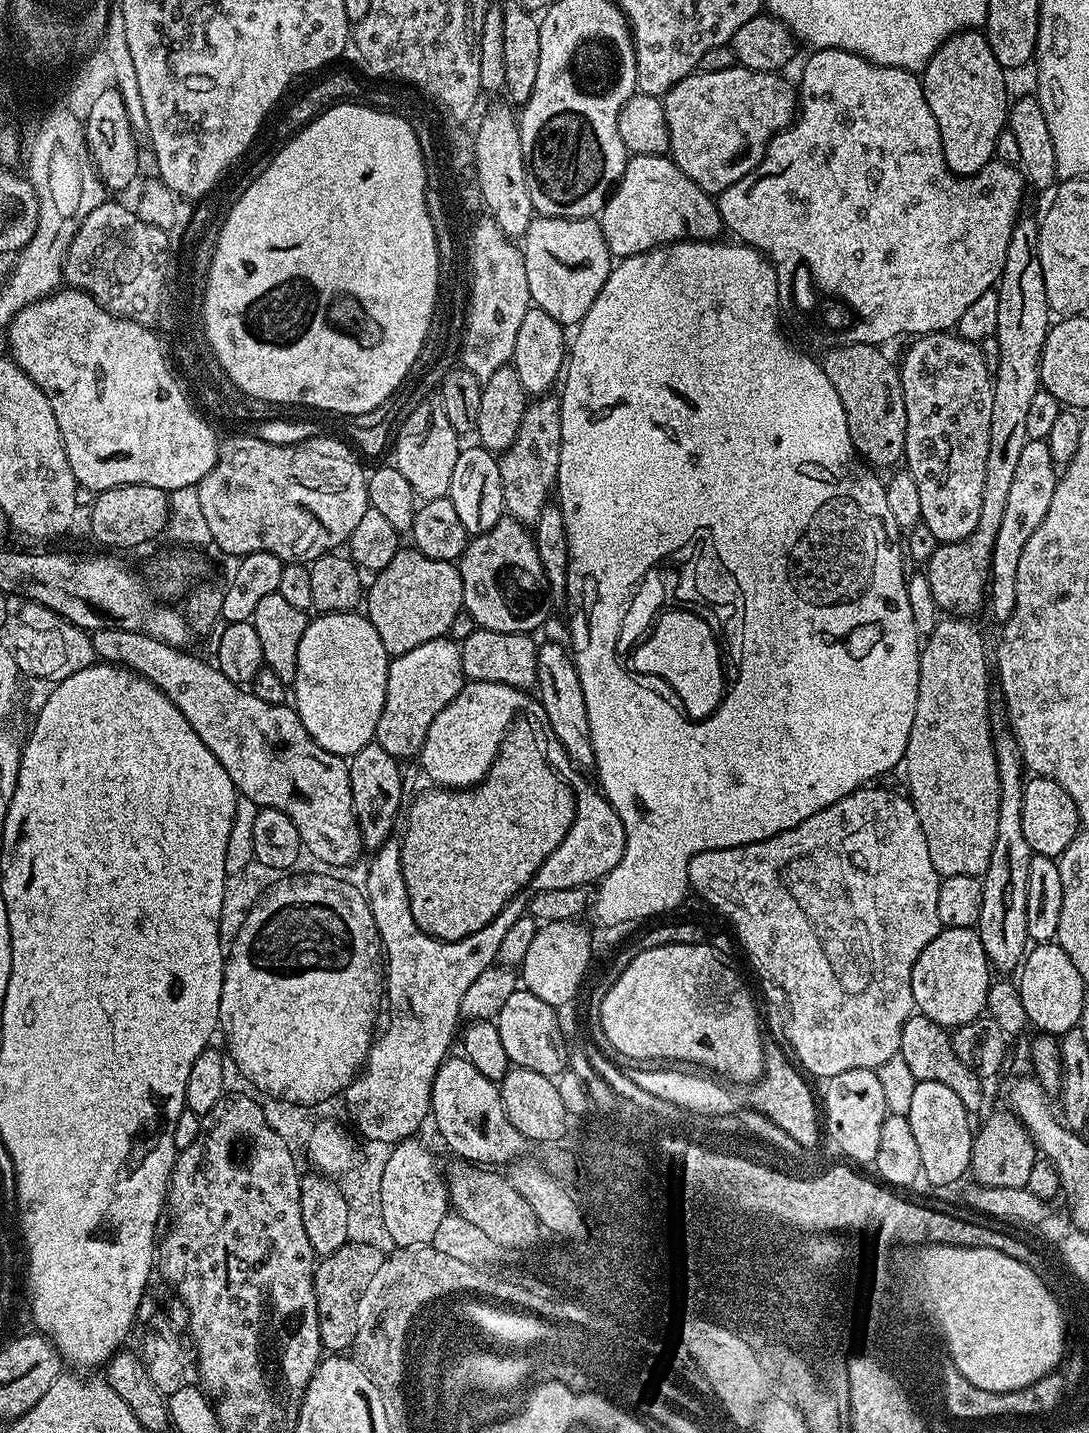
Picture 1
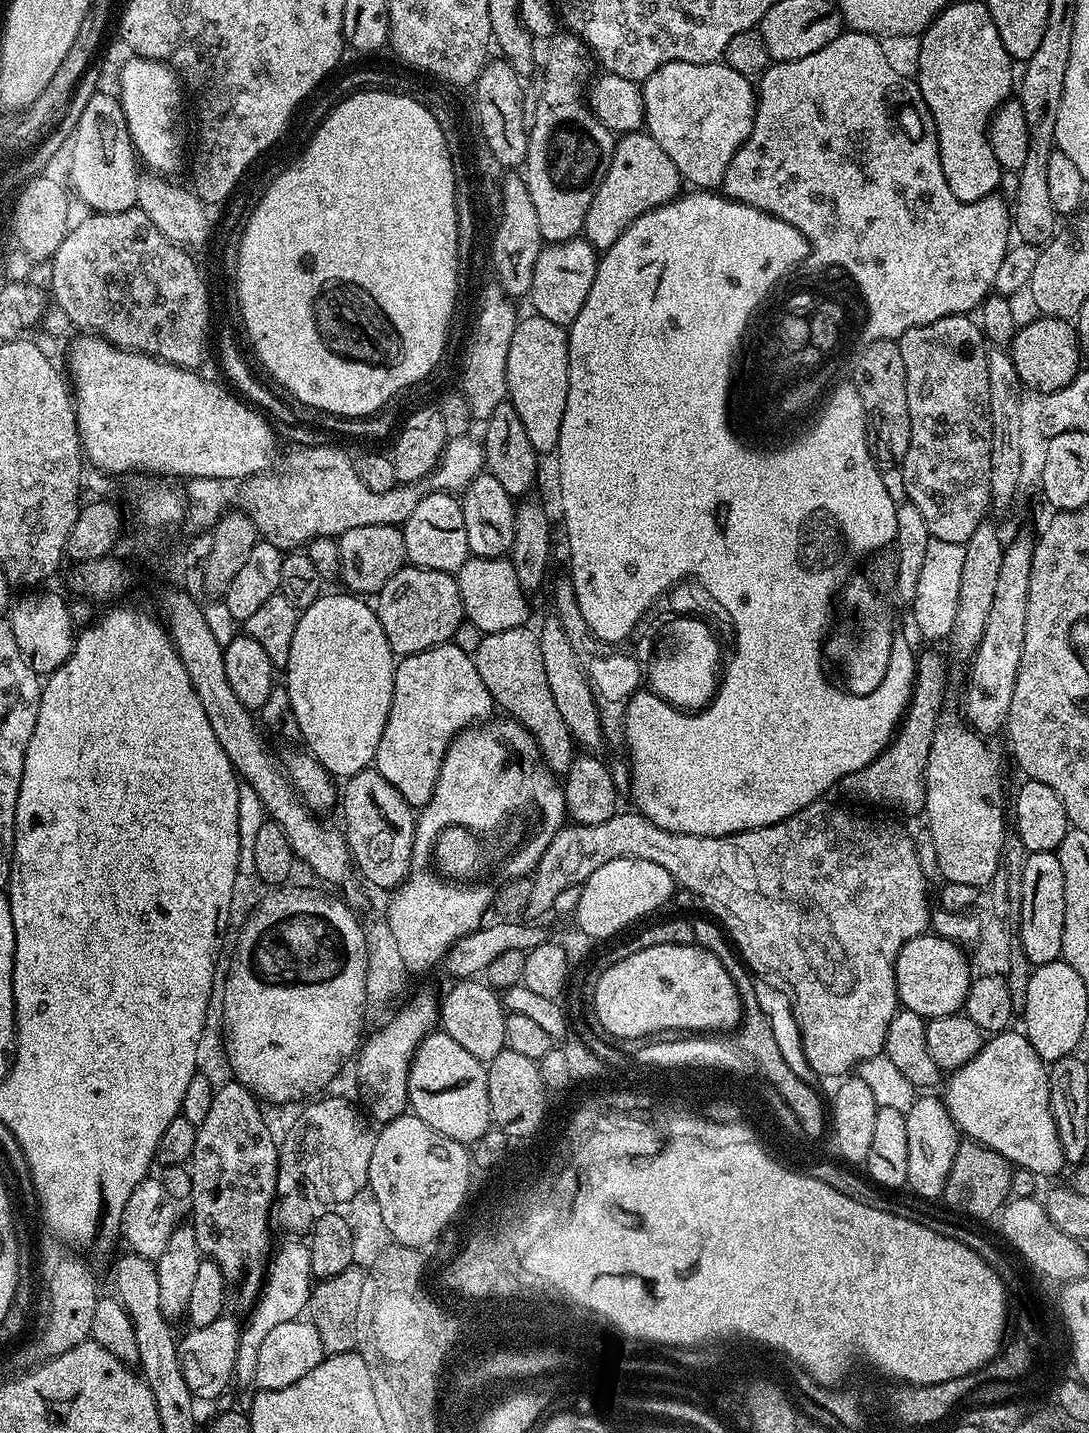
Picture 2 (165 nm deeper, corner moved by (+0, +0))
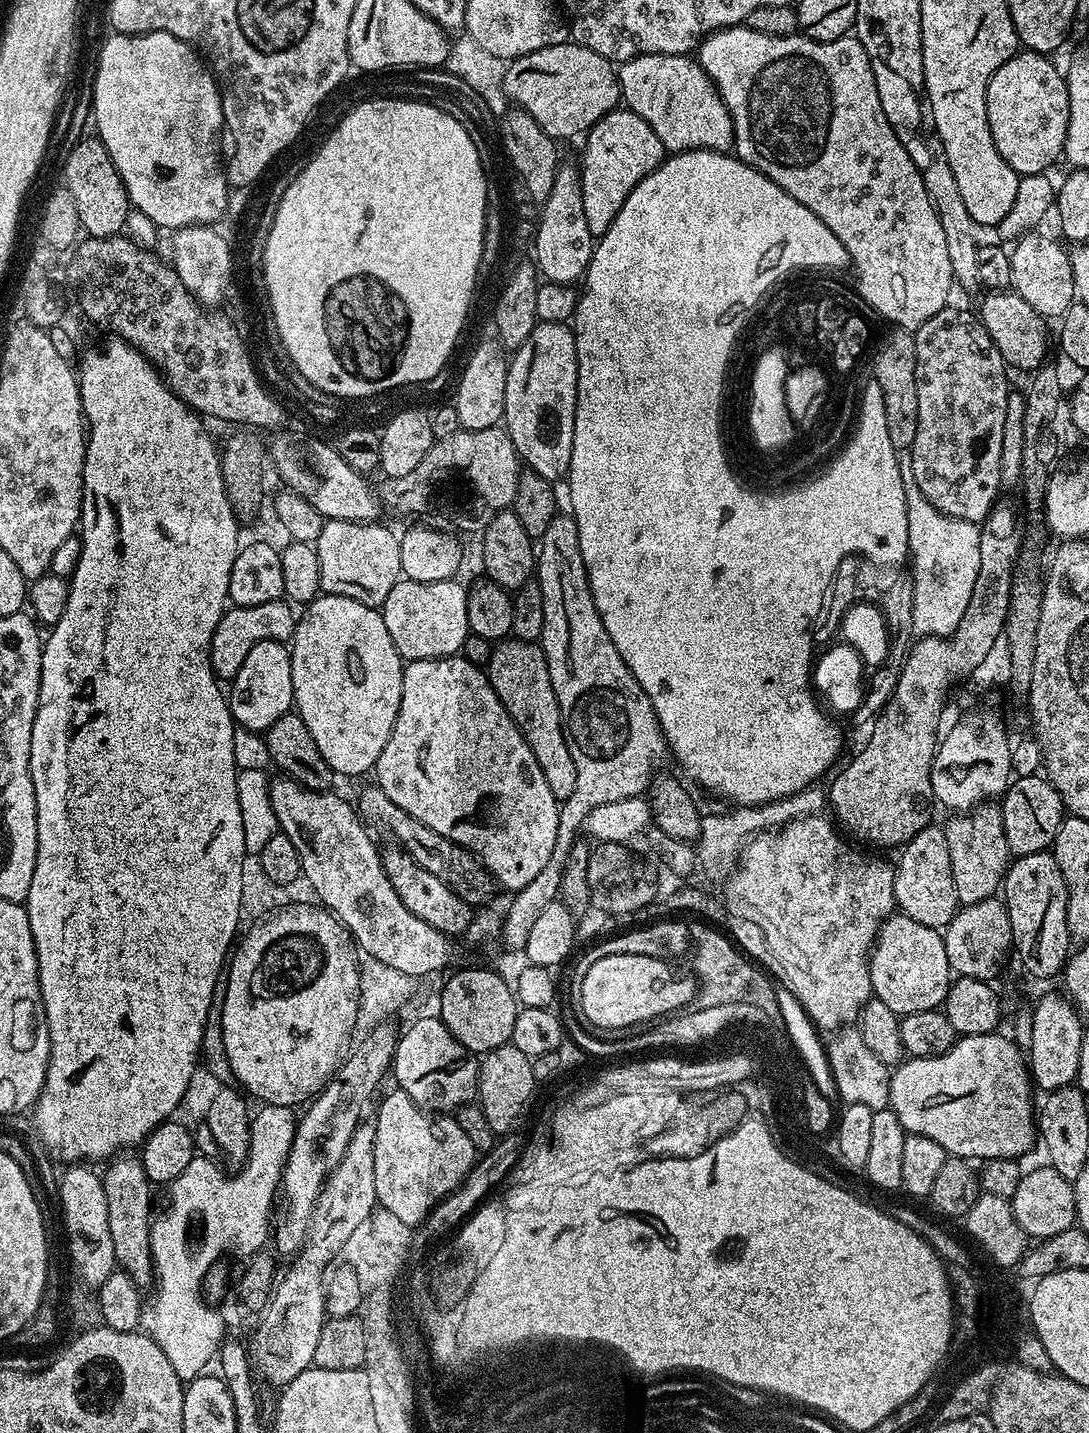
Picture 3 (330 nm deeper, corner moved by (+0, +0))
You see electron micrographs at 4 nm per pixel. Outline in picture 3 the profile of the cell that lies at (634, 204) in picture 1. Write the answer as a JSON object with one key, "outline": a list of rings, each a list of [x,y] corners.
{"outline":[[[624,106],[616,107],[593,128],[589,128],[586,139],[584,157],[578,161],[582,210],[586,210],[586,226],[590,226],[590,234],[599,238],[606,234],[618,210],[622,210],[622,202],[626,202],[630,190],[634,190],[634,186],[638,186],[646,174],[664,163],[666,150],[648,123]]]}

